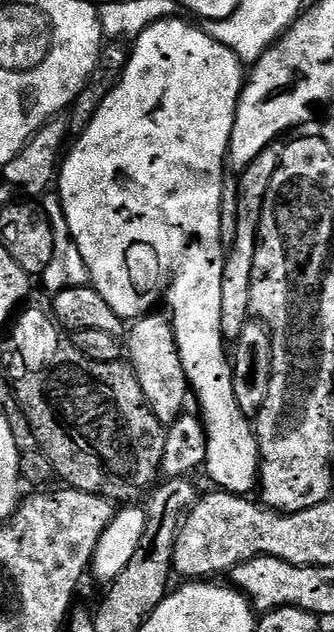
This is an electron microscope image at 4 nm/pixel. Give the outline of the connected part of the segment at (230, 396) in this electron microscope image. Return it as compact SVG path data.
M180 16L164 18L150 27L146 27L134 39L136 47L134 45L131 47L128 63L124 69L124 75L120 78L120 83L106 96L106 100L102 100L102 108L98 108L98 112L94 112L94 120L88 122L85 130L79 131L77 138L80 139L76 143L73 141L70 149L63 155L58 167L58 187L60 186L58 197L64 209L72 241L75 242L88 269L91 289L96 290L102 296L102 300L106 300L106 304L110 304L110 308L114 308L114 312L118 312L120 318L135 320L149 313L155 307L152 305L164 294L169 308L172 309L170 321L176 333L178 352L182 356L182 368L188 377L188 385L194 395L194 402L200 405L199 413L202 415L204 435L208 441L203 469L208 470L209 476L212 477L212 482L216 485L213 487L230 494L248 496L257 489L260 480L260 449L249 415L244 414L242 408L238 408L234 400L232 364L226 354L224 358L226 339L220 327L222 324L222 272L226 257L225 243L220 241L222 188L224 187L228 145L232 139L238 100L246 81L246 66L238 55L212 39L204 28L191 26L190 23L183 22L181 18Z

